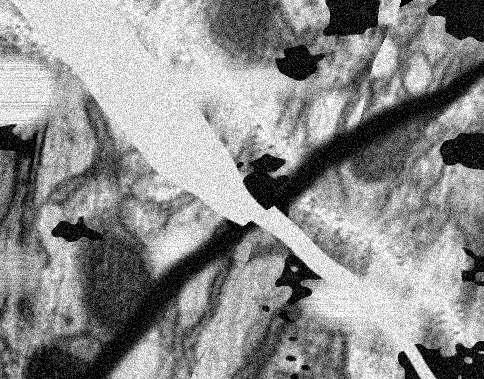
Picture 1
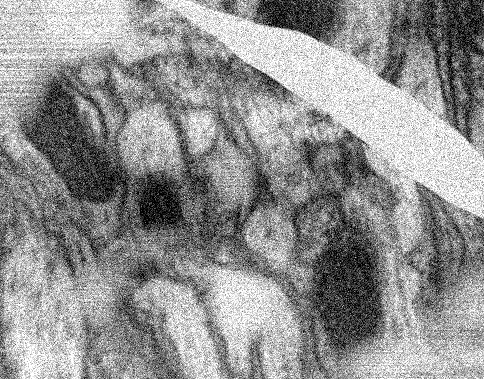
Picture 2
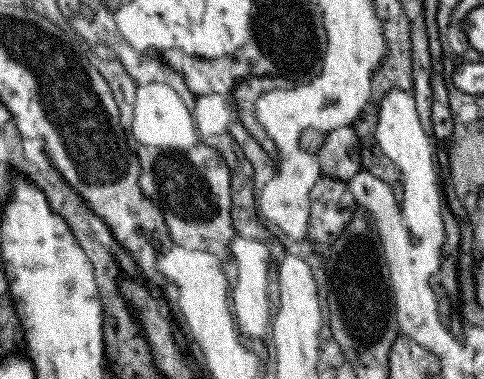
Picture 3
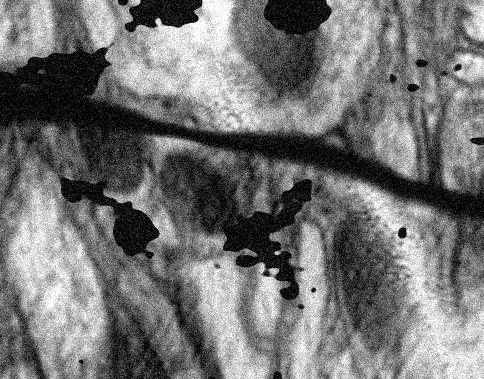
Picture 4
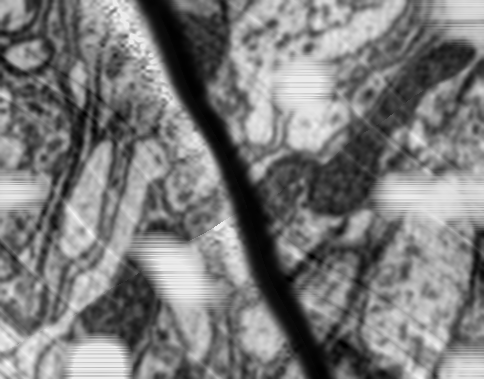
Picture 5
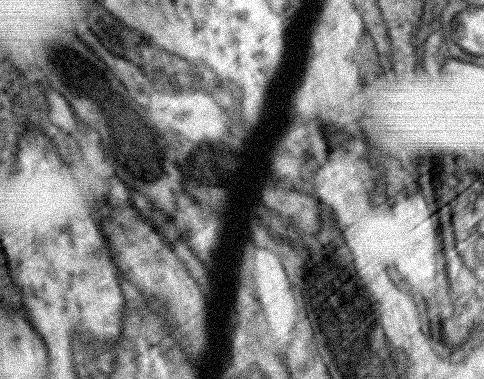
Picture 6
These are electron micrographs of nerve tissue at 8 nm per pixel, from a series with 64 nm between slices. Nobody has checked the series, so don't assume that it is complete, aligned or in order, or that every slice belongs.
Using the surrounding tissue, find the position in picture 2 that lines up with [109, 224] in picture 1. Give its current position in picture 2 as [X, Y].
[351, 225]

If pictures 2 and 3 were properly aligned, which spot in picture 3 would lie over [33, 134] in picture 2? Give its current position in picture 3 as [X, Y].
[47, 110]

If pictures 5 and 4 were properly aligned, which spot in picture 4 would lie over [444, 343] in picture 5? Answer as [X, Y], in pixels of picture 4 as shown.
[31, 334]

